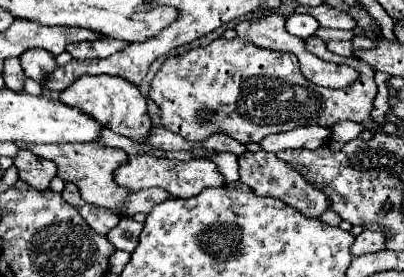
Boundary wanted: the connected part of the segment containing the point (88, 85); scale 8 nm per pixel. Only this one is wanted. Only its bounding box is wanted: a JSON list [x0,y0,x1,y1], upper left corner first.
[59,75,151,141]

